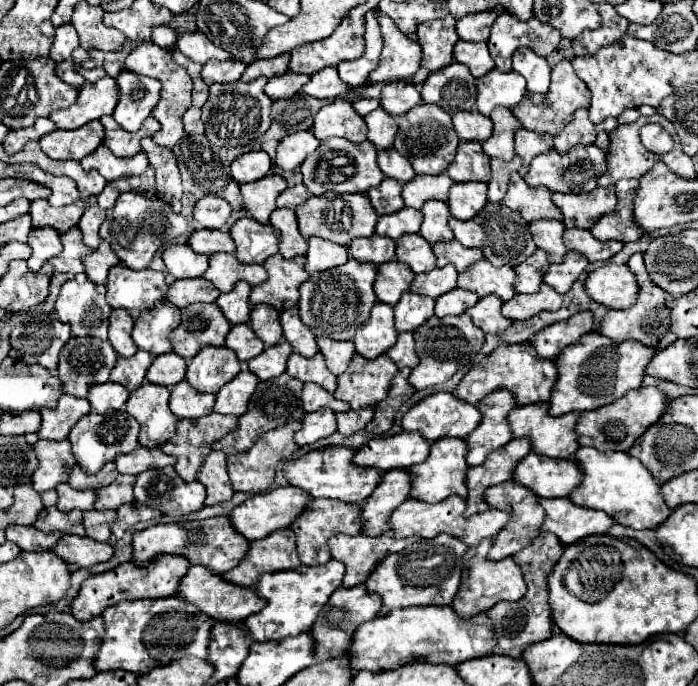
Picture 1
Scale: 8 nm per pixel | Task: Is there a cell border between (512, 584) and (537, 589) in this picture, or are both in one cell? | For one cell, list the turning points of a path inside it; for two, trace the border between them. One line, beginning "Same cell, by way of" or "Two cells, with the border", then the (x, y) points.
Two cells, with the border (487, 612), (500, 601), (519, 601), (526, 594), (527, 585), (523, 578), (522, 568), (519, 568), (514, 556)

